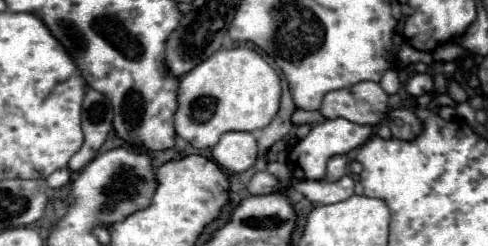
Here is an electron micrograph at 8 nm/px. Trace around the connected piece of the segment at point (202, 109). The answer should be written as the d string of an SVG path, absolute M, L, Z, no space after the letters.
M249 45L218 49L180 79L178 111L174 115L178 137L196 149L210 149L226 131L256 131L266 127L280 107L278 73Z

